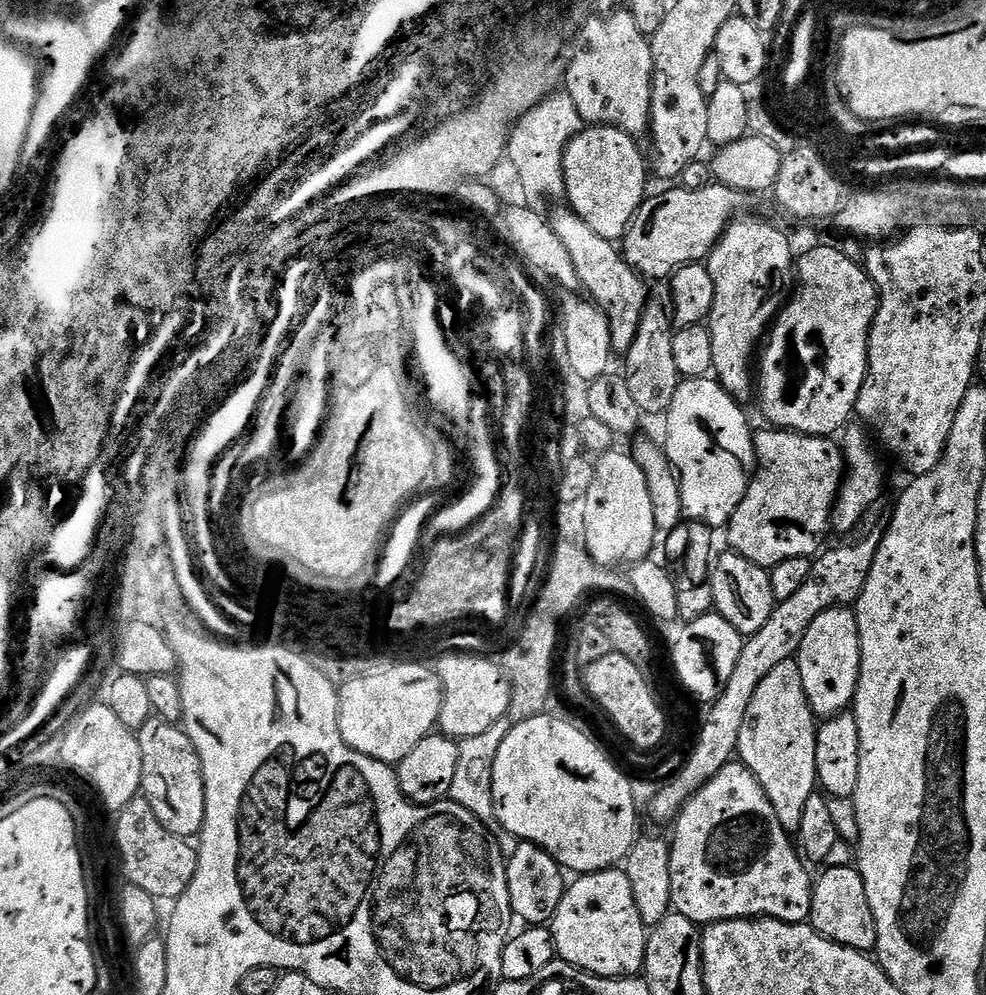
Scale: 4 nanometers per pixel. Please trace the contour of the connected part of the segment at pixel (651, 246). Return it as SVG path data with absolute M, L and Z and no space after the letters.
M719 182L710 183L702 190L690 190L683 186L669 188L672 188L669 192L664 192L661 196L654 197L653 200L652 197L645 199L644 205L632 219L628 233L622 241L625 262L644 278L653 276L656 280L667 281L682 266L707 261L714 246L724 237L724 231L728 229L733 220L743 213L740 211L747 206L750 200L749 193L728 188Z

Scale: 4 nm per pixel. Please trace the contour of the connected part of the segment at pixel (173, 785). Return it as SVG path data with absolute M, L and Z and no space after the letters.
M159 718L147 720L138 730L142 750L142 798L154 810L158 822L170 830L170 834L185 838L199 837L206 818L206 790L204 771L183 727Z

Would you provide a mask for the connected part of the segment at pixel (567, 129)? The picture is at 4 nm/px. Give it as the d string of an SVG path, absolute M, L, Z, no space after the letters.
M560 92L547 96L528 111L510 131L506 156L511 160L522 192L529 205L539 205L539 200L565 197L564 152L568 144L584 129L581 115L567 94Z

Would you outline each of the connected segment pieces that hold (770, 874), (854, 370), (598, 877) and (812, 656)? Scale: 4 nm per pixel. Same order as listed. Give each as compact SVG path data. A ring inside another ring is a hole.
M733 762L728 764L706 786L702 786L690 797L684 807L680 809L679 816L674 821L672 836L670 835L670 894L672 895L672 906L675 912L690 918L698 926L717 924L723 920L750 920L753 918L767 918L769 920L781 920L787 924L802 924L812 914L812 890L814 887L813 873L808 873L809 865L802 859L793 837L778 822L778 814L774 814L774 806L770 806L767 794L762 790L760 783L750 774L750 770L744 764Z
M812 248L804 257L799 257L794 268L795 279L800 279L800 285L796 288L796 293L791 293L790 299L781 307L766 339L762 344L762 351L758 356L758 400L760 396L760 408L764 411L764 416L769 425L789 432L800 432L804 436L826 436L835 437L849 423L848 419L853 419L858 394L864 385L864 379L868 373L868 339L872 323L876 317L876 306L878 297L876 287L869 279L867 272L859 263L856 264L844 252L839 252L836 248Z
M619 867L580 874L567 885L562 902L550 922L559 959L595 976L639 977L644 970L649 929L638 914L630 878Z
M851 607L831 608L818 614L818 618L814 618L814 623L810 625L810 630L806 630L806 638L802 638L802 646L796 651L794 659L798 674L802 674L802 690L806 690L808 705L817 717L837 716L839 712L851 709L860 677L860 635L855 611Z

